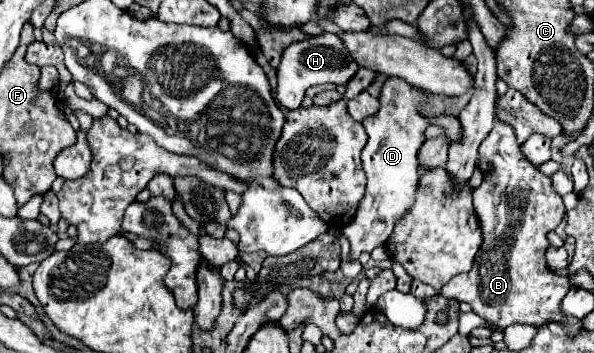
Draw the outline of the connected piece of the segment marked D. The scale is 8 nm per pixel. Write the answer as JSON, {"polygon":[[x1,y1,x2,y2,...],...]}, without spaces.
{"polygon":[[390,77,380,95,380,111,362,123,368,133,368,143,362,151,362,165,368,175,368,185,356,217,342,227,342,233,350,241,350,261,358,261,362,253,370,253,372,249,384,245,392,235,394,223,414,203,414,193,420,179,416,155,424,143,424,129,428,127,426,117,418,111,418,105,424,101,424,91,408,85,404,79]]}

